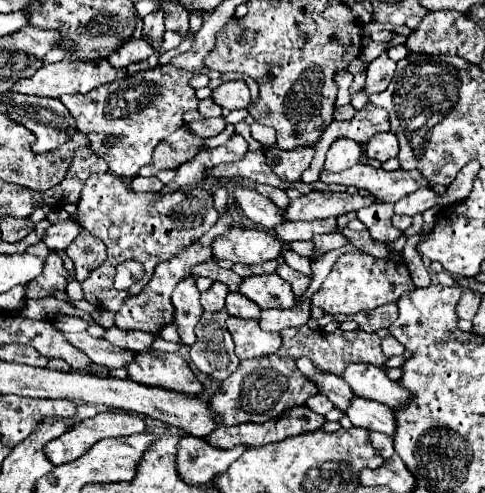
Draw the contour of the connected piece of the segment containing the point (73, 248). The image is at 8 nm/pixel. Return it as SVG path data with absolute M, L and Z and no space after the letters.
M82 229L80 235L68 245L66 255L74 261L76 281L82 283L84 279L88 279L90 271L94 271L100 263L104 263L106 247L100 239L92 237L86 229Z

